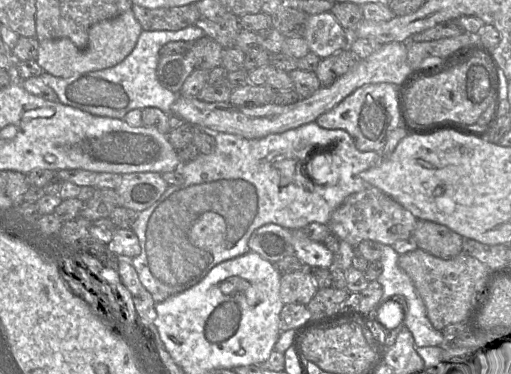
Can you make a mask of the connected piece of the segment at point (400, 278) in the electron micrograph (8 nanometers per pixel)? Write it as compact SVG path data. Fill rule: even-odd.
M381 244L382 255L379 262L382 265L382 272L377 281L382 287L382 297L380 306L388 300L393 300L400 305L399 320L411 333L414 343L418 347L439 346L445 342L441 331L436 330L427 318L426 308L420 295L418 294L411 278L398 266L399 254L391 245Z

